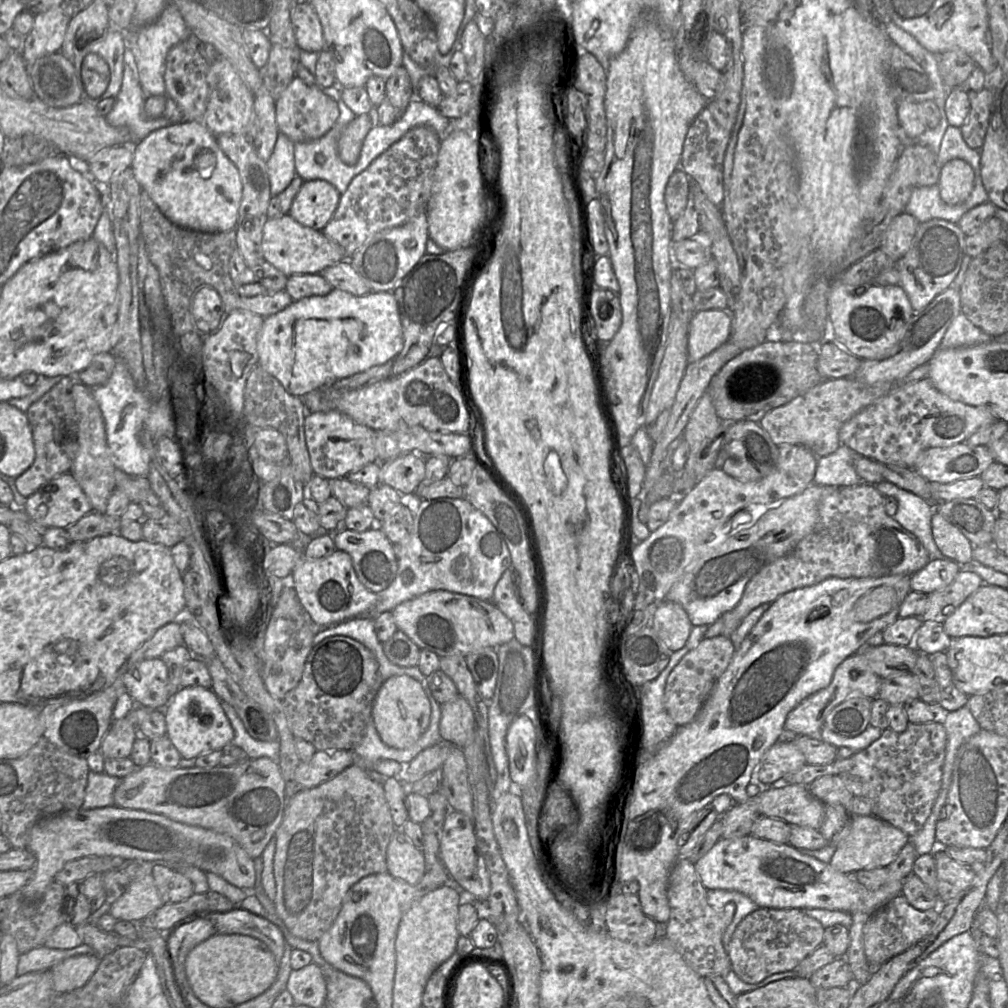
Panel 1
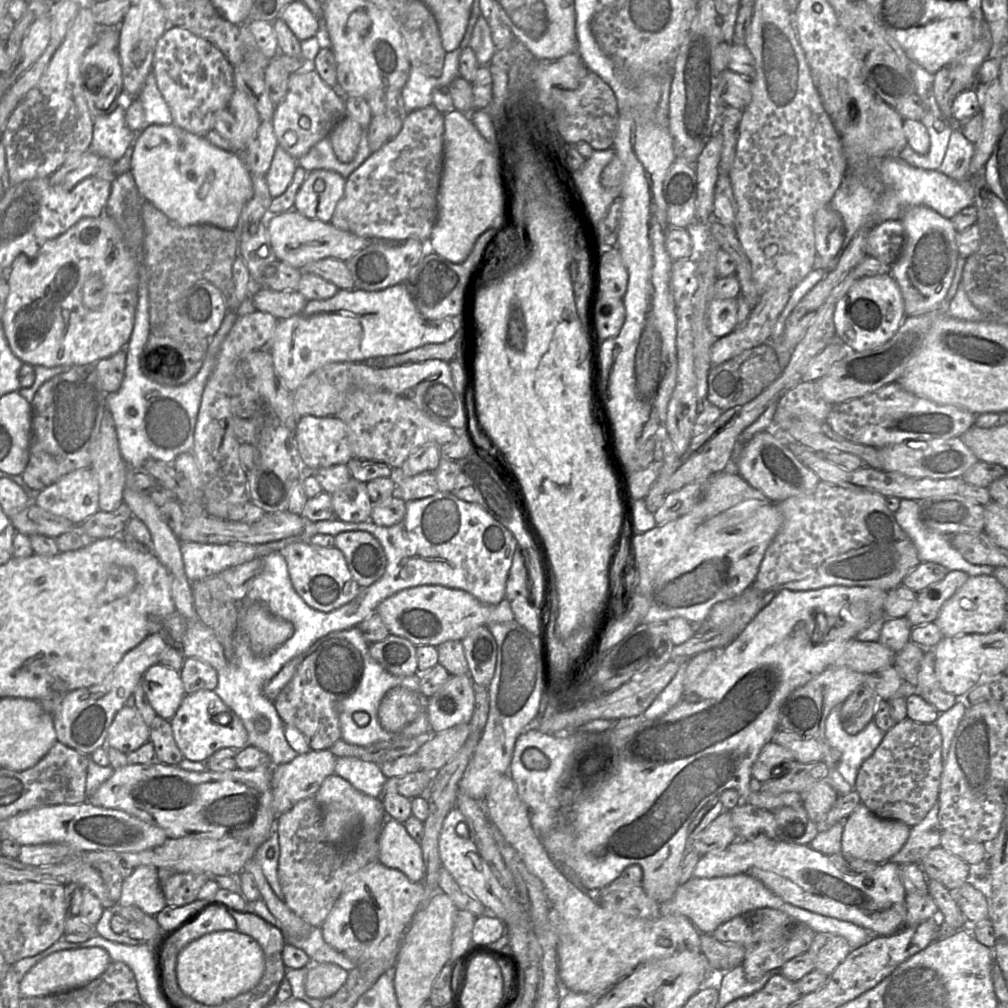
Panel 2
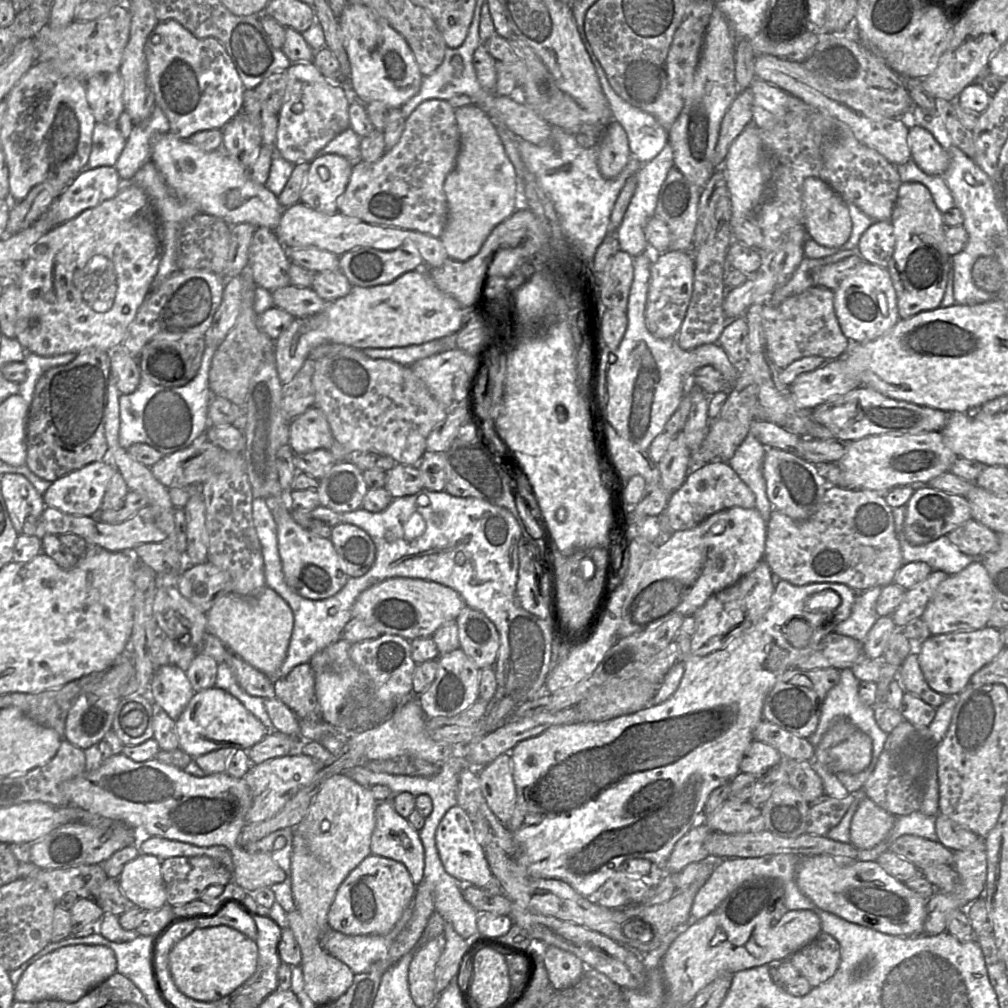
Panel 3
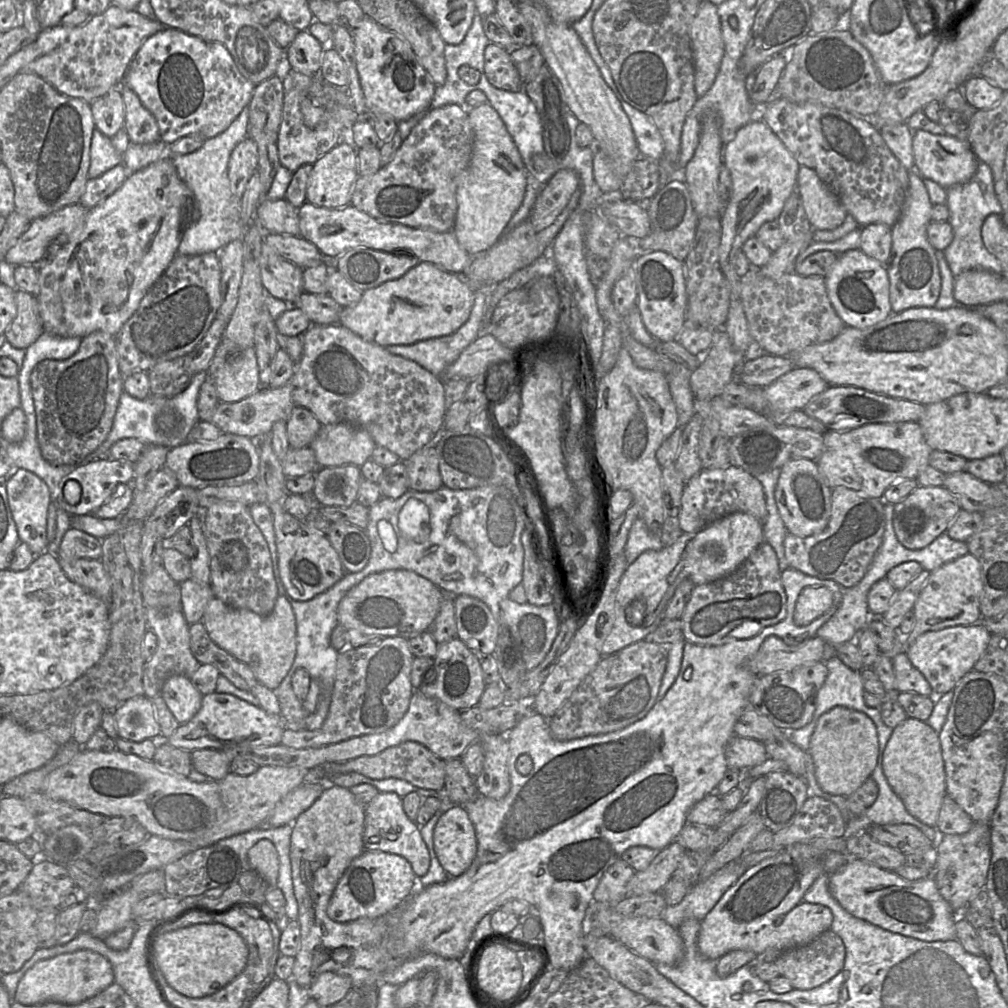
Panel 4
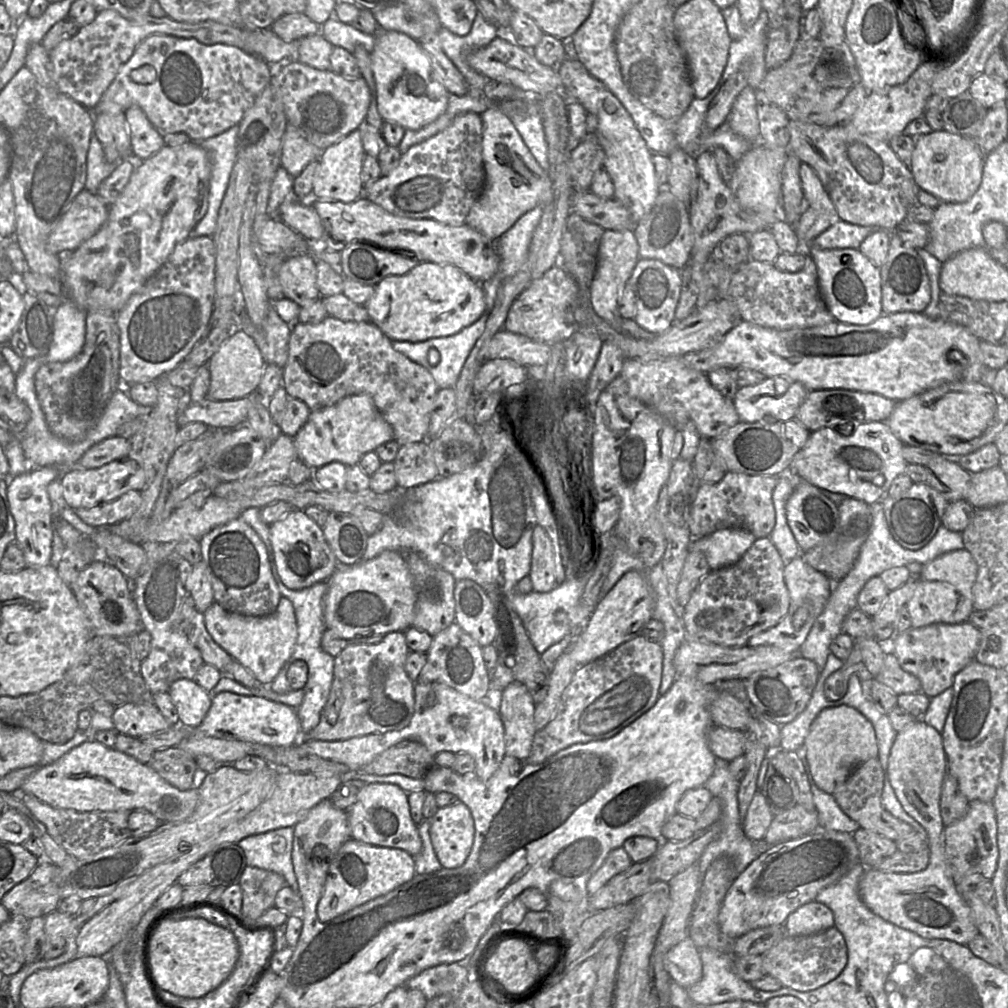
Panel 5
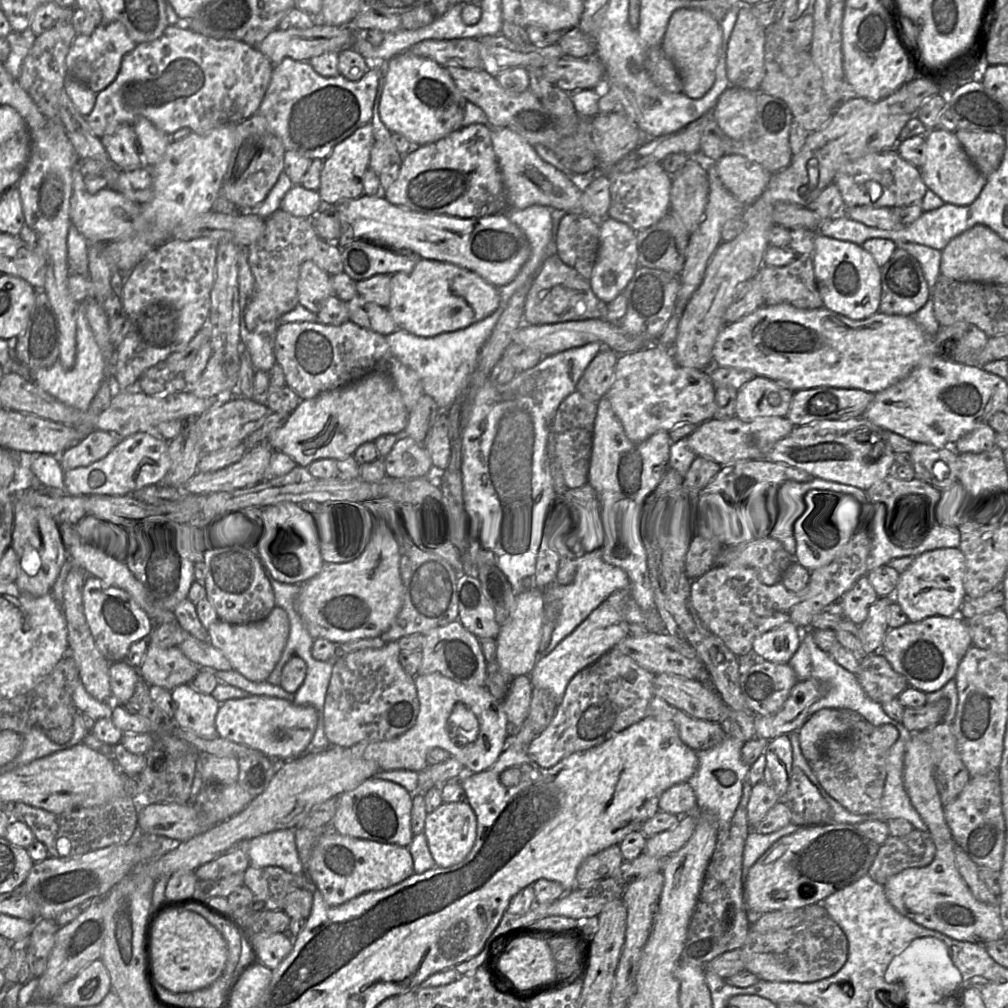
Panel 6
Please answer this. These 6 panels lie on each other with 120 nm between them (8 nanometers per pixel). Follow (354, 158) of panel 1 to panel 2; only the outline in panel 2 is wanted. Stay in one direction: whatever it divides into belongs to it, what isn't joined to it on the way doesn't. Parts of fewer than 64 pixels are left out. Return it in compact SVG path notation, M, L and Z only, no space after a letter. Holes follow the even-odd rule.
M349 116L335 126L329 137L334 153L340 162L349 163L355 158L365 130L367 129Z

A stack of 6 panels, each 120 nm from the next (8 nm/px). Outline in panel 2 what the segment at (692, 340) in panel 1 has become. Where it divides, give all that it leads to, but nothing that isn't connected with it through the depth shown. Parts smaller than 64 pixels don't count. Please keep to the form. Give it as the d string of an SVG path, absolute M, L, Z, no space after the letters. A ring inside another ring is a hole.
M737 298L713 299L708 306L708 326L717 338L722 338L737 327Z

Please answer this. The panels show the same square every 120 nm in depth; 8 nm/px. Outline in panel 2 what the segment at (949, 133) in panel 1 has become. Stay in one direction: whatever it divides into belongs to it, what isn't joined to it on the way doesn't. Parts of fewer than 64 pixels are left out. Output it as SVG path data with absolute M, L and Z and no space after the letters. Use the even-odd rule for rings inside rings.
M953 128L939 171L956 181L970 179L970 163L974 151L973 143L968 141L958 128Z

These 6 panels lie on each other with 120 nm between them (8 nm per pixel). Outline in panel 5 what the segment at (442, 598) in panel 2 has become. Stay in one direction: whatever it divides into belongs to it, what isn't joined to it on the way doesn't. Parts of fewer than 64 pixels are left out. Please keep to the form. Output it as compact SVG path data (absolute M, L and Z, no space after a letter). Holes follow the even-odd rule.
M384 550L376 557L353 566L338 565L325 582L325 624L340 637L349 640L359 636L384 636L412 627L417 596L412 576L400 552Z

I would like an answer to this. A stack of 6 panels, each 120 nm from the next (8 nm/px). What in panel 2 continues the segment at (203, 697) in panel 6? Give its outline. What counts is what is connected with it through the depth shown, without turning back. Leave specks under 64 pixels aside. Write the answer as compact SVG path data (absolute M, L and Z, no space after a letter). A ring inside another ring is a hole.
M160 663L144 672L141 684L156 714L166 720L174 716L186 695L179 671Z

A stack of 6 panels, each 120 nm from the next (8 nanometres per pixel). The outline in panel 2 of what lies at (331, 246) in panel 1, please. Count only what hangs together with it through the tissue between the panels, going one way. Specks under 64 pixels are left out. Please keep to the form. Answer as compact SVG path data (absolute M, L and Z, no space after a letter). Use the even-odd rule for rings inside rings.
M295 209L269 216L266 221L270 241L277 259L297 269L302 269L308 263L324 258L347 261L373 241L378 241L342 231L330 222L324 223L308 219Z

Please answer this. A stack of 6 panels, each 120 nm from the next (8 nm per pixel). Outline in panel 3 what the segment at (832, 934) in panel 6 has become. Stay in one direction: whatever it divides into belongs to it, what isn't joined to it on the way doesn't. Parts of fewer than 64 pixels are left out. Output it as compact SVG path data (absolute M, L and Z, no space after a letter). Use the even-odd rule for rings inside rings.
M820 933L788 960L812 987L830 979L840 964L841 952L837 940L827 933Z

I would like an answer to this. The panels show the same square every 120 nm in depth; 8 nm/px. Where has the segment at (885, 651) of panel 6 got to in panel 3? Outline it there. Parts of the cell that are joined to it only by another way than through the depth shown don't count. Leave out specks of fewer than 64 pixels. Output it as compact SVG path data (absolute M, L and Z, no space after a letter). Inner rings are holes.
M990 625L978 630L930 635L916 644L920 667L928 685L943 695L957 696L970 683L971 677L989 664L1005 646L1001 631Z

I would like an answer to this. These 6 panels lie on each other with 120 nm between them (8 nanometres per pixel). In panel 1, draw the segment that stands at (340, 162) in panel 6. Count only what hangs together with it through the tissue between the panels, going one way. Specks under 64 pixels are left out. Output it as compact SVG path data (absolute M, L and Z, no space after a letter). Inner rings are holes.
M325 180L304 181L288 215L306 227L322 231L332 219L340 198L340 192Z

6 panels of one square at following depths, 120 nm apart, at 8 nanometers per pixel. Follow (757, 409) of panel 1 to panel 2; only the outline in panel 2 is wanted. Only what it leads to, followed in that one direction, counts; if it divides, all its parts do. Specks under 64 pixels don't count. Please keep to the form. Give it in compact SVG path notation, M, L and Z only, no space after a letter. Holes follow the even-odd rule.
M770 340L721 364L712 365L708 374L706 403L718 407L722 412L744 405L756 398L781 373L778 354Z

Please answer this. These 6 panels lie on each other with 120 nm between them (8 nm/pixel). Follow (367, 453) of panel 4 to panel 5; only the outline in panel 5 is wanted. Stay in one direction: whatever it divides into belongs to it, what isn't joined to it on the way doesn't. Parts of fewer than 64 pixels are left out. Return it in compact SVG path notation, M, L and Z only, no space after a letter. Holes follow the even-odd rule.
M358 394L346 397L334 405L314 410L307 422L293 438L298 458L305 465L316 470L324 465L339 462L347 467L358 465L360 459L369 452L394 440L394 432L390 424L383 418L373 399L368 394Z

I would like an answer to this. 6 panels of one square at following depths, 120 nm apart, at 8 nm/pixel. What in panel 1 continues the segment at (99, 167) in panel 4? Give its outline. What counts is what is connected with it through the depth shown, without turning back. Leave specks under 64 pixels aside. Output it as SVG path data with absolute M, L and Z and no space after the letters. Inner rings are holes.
M126 47L121 88L112 110L105 119L112 126L129 128L134 144L151 132L173 124L164 116L148 118L144 111L146 99L139 81L136 62Z

